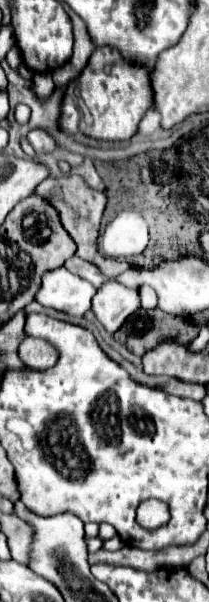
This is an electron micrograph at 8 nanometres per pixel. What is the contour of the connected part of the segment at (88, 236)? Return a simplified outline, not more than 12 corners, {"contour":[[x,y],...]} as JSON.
{"contour":[[80,175],[48,177],[36,187],[58,209],[78,257],[106,279],[130,269],[104,257],[96,241],[106,193]]}

